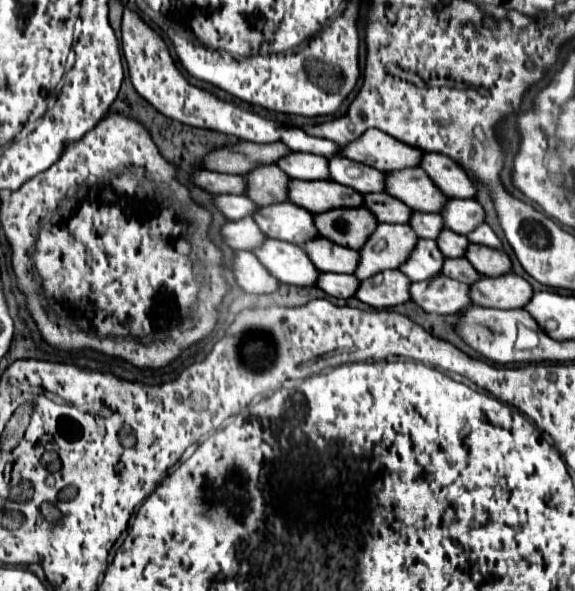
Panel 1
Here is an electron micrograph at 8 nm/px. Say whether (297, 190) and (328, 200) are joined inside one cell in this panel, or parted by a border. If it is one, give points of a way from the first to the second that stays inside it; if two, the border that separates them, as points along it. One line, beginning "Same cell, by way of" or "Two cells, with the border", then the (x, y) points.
Same cell, by way of (312, 198)

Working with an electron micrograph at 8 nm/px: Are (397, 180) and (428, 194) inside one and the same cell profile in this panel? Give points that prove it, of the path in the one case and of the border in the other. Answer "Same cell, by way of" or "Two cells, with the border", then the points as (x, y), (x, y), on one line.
Same cell, by way of (426, 196)

